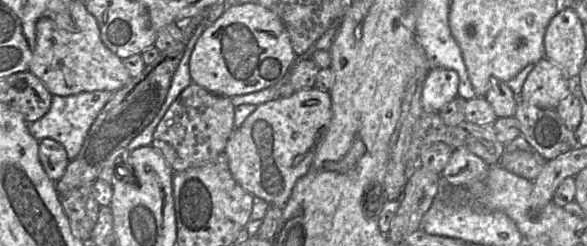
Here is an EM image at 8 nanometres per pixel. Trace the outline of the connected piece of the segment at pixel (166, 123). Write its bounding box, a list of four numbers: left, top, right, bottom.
[151,82,235,172]

